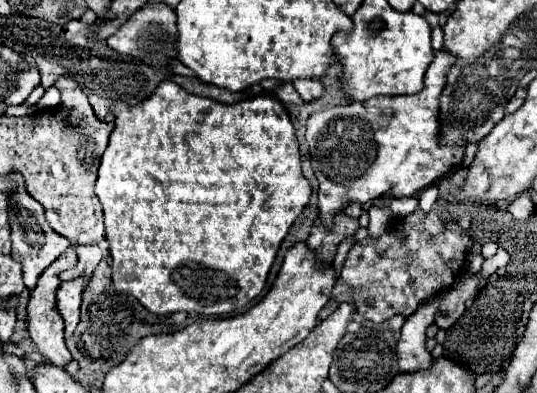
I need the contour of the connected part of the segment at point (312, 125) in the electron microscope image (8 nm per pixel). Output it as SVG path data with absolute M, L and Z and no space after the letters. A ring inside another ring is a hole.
M446 49L436 51L434 61L430 63L424 89L416 95L400 95L400 97L372 97L366 101L350 103L346 107L332 107L318 113L312 113L306 123L306 141L310 145L312 155L312 169L320 183L318 189L318 209L320 219L326 227L332 225L332 215L342 211L342 207L350 201L366 203L380 195L392 193L394 197L412 197L414 193L422 191L424 187L436 183L436 179L450 173L454 167L462 163L464 145L440 145L440 97L446 87L446 75L454 67L456 55L448 53ZM378 117L388 119L388 125L380 125Z

